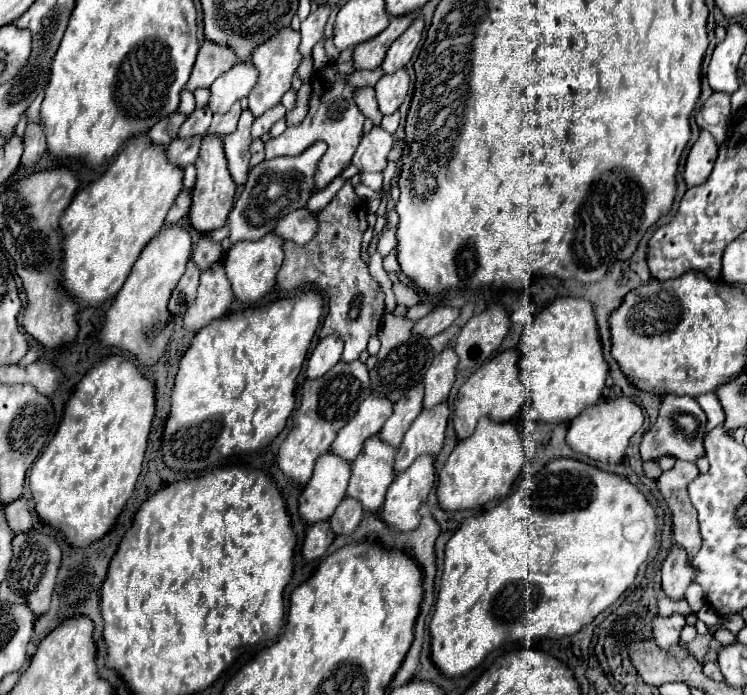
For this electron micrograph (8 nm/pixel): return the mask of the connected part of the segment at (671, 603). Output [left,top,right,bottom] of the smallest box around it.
[658,592,692,616]

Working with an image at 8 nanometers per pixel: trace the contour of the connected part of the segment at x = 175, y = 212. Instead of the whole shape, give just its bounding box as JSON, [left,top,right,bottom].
[166,190,192,226]

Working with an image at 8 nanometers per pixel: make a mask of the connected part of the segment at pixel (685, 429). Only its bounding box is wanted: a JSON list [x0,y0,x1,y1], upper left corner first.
[640,396,706,462]

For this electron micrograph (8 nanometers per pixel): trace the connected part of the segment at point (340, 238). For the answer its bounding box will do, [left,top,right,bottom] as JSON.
[278,184,384,362]

